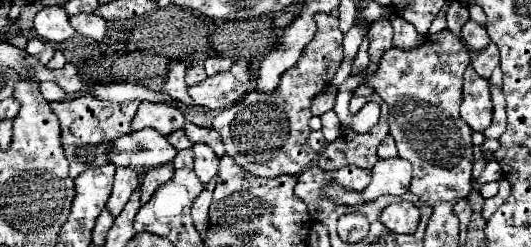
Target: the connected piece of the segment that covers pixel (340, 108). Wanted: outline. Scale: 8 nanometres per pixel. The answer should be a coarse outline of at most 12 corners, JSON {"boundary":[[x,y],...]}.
{"boundary":[[355,75],[339,87],[333,111],[343,131],[367,133],[379,121],[379,107],[349,111],[361,85]]}

